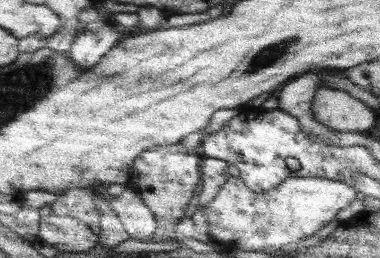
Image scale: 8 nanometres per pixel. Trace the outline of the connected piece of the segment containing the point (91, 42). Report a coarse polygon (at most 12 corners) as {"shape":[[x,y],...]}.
{"shape":[[108,20],[78,32],[68,52],[78,66],[94,68],[122,40]]}

